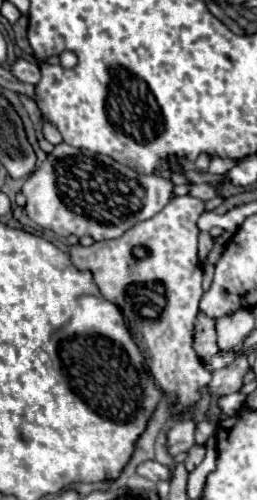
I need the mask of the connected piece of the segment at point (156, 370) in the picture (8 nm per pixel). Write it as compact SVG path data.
M173 196L169 204L157 212L157 216L133 226L121 238L93 242L91 246L73 246L71 248L71 262L77 270L89 270L93 274L93 282L99 286L101 294L119 306L125 326L129 328L133 342L141 348L149 372L157 388L175 396L175 404L171 406L173 412L181 416L193 418L197 404L201 402L201 388L211 382L211 372L205 370L197 354L193 352L193 322L199 314L199 300L203 296L201 288L201 266L197 268L197 218L205 212L205 204L193 196Z

